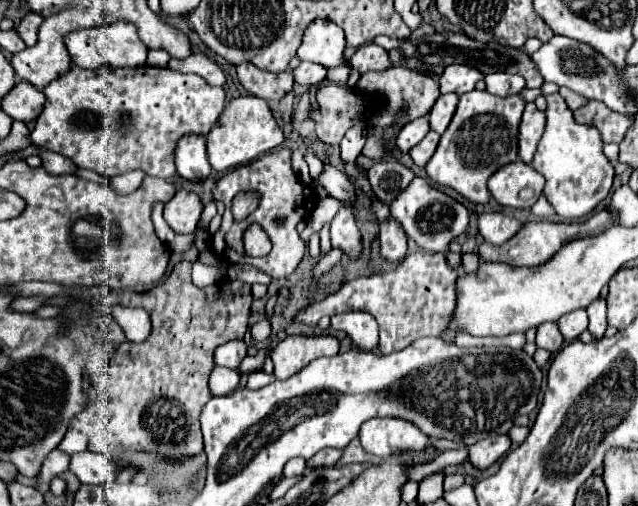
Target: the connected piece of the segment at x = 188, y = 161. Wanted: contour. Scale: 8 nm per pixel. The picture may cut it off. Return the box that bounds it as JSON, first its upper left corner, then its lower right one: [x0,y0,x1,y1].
[175,136,211,182]

